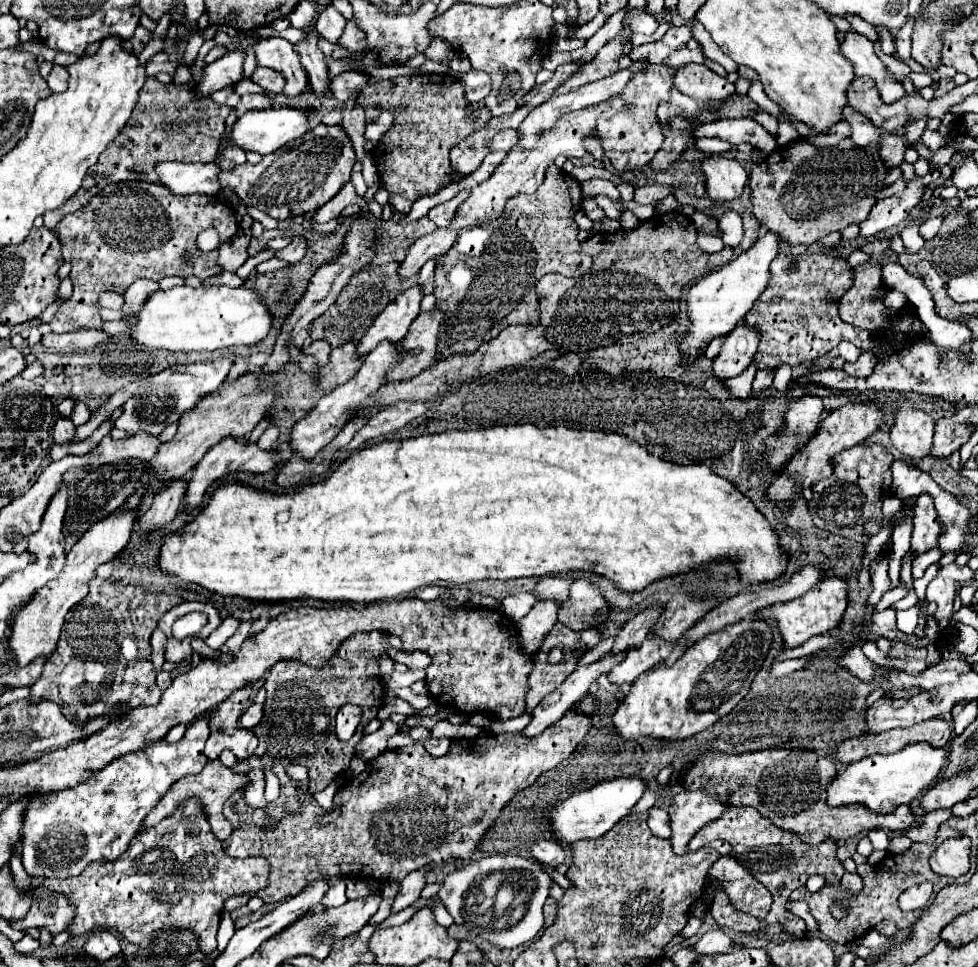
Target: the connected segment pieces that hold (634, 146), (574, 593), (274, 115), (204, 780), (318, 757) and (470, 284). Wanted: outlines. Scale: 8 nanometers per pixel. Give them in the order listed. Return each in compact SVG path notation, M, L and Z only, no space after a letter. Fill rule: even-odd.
M665 64L649 66L649 68L633 74L633 78L627 82L623 92L617 94L625 102L623 112L619 112L617 116L613 116L609 120L597 122L595 136L601 140L605 158L613 164L613 168L619 174L631 172L635 168L643 168L661 150L663 132L661 132L661 124L659 124L655 112L657 112L659 102L669 102L669 92L673 88L673 74L675 74L675 70Z
M579 578L579 580L575 580L575 582L571 584L571 588L569 588L569 598L567 598L565 602L559 602L557 620L559 620L561 624L565 624L567 628L575 630L575 632L583 632L583 630L587 630L587 628L595 628L597 624L607 622L607 618L609 618L609 608L607 608L607 612L601 612L601 604L605 606L607 602L605 602L605 598L597 592L597 588L595 588L589 580Z
M267 108L267 110L251 110L245 112L233 126L231 132L231 144L243 148L245 152L257 152L257 154L271 154L273 150L279 150L291 140L301 138L309 130L309 114L295 108Z
M211 760L211 762L205 764L205 770L203 770L201 774L197 774L197 776L185 776L185 778L177 780L177 782L169 788L169 792L165 794L165 798L161 798L161 802L149 812L149 816L145 818L145 822L141 822L141 830L139 830L139 832L157 826L157 822L161 822L163 818L169 818L169 814L173 814L173 810L177 810L185 800L197 798L197 800L201 802L201 810L205 810L205 816L209 818L209 824L211 824L213 834L215 834L219 840L225 840L225 838L231 836L233 826L231 826L231 824L227 822L227 818L223 816L221 808L223 808L225 800L227 800L235 790L241 790L241 788L245 788L247 784L249 784L249 776L235 774L235 772L231 772L231 768L223 766L219 760Z
M359 632L359 634L353 634L347 638L347 642L341 642L341 646L337 648L337 654L323 666L323 668L311 668L307 664L301 664L297 660L281 660L273 666L273 670L269 670L267 674L267 680L265 680L265 690L267 690L267 700L263 704L263 720L253 728L253 734L257 734L259 738L259 748L257 748L257 754L253 758L257 758L257 762L251 762L251 764L245 764L245 770L249 770L251 766L253 768L271 768L281 784L285 784L281 788L281 796L277 802L271 804L271 808L265 808L265 814L271 816L273 820L281 820L285 814L289 812L295 812L301 802L299 802L299 794L297 794L297 788L293 786L293 782L285 776L285 768L289 764L305 764L309 768L309 792L315 794L323 788L327 788L333 778L337 778L343 770L349 768L349 762L351 758L355 756L353 748L363 738L362 728L359 728L357 732L346 742L337 740L335 732L333 732L333 724L335 724L335 716L337 716L337 710L343 706L343 704L355 704L359 706L377 706L374 712L378 711L378 706L382 704L382 699L385 695L383 692L383 686L381 686L381 674L379 674L379 658L381 658L381 652L385 652L385 648L389 646L389 634L383 634L383 632Z
M549 166L545 182L529 196L527 208L517 206L515 196L507 202L501 218L459 232L453 250L439 258L435 270L433 294L445 320L437 340L437 360L445 360L453 354L471 354L483 342L495 338L505 326L537 322L537 282L549 272L579 278L591 268L591 258L581 254L581 244L577 240L573 216L579 210L579 182L561 168ZM571 196L579 202L571 202Z

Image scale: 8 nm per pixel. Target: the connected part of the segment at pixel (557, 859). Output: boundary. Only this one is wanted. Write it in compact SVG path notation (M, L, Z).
M539 840L539 842L535 842L531 846L531 854L533 854L533 858L537 862L549 864L553 868L559 866L559 864L563 864L563 860L565 860L565 850L555 840Z

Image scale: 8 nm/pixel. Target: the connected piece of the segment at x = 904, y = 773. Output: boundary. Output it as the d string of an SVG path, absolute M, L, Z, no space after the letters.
M909 744L893 754L873 754L861 762L849 764L845 770L837 770L833 782L827 786L827 804L829 806L849 806L859 804L875 814L889 814L901 804L909 804L929 786L939 770L947 762L947 750L935 750L929 744Z

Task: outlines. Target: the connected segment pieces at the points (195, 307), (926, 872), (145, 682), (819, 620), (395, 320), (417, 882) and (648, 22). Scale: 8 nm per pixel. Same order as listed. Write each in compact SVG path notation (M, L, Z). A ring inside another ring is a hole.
M179 286L171 290L159 290L151 294L141 312L135 312L137 324L131 324L131 338L147 348L165 348L173 352L193 352L193 350L221 350L231 346L249 346L267 338L273 326L273 314L267 304L263 304L263 296L249 288L229 288L229 286L201 286L189 288Z
M915 842L915 844L911 844L911 848L909 848L905 854L897 854L897 856L895 856L895 854L889 854L889 856L885 856L877 866L871 866L871 864L867 864L867 862L865 862L865 864L859 864L859 866L857 866L857 874L863 878L863 888L861 888L861 892L859 892L857 896L849 896L849 892L847 892L841 884L833 884L833 886L825 886L821 892L815 892L815 894L807 892L807 888L801 886L801 888L797 888L797 890L791 892L789 900L803 900L803 902L807 902L809 908L811 908L813 918L815 918L817 924L819 924L819 930L821 930L829 940L833 940L835 944L849 944L849 942L861 938L867 930L875 928L875 924L879 924L881 920L893 920L899 930L909 928L909 926L923 914L925 908L915 910L915 912L903 912L903 910L899 908L899 904L897 904L899 894L905 892L907 888L915 886L915 884L921 884L921 882L929 880L929 882L933 882L933 896L931 896L931 900L927 902L927 906L929 906L929 904L933 902L937 890L943 888L943 884L949 882L947 878L943 878L943 876L939 876L939 874L935 874L935 872L931 870L931 866L929 866L929 856L931 856L931 852L933 852L933 844L919 844L919 842ZM833 900L839 900L839 902L845 902L845 904L847 904L847 908L849 908L849 916L847 916L847 918L835 920L835 918L831 916L829 904L831 904Z
M93 578L89 594L67 614L55 652L45 662L41 678L31 686L29 702L57 702L71 722L109 714L113 706L157 704L161 690L155 684L149 640L159 618L179 602L183 602L181 594L145 592L141 586L127 584L123 588L121 582Z
M833 576L833 578L823 578L821 582L817 582L817 586L809 590L809 594L803 594L801 598L779 602L779 604L767 606L765 610L759 610L755 618L765 620L765 622L771 622L771 620L777 622L777 630L783 644L781 650L789 650L789 648L801 646L815 634L827 634L833 628L837 628L843 618L845 606L847 606L847 584L845 580L839 580Z
M419 286L409 288L393 302L389 302L385 310L373 320L373 326L367 330L367 334L359 340L357 354L359 356L369 354L383 340L399 344L405 338L411 322L419 316L419 304L421 304Z
M427 866L427 868L423 868L423 870L411 872L411 874L401 882L401 888L399 888L399 892L397 892L397 896L395 896L395 902L393 902L393 906L391 906L391 914L401 912L403 908L411 906L411 904L419 898L421 890L423 890L423 886L425 886L425 878L429 876L429 872L431 872L431 868Z
M639 14L639 16L629 16L625 20L625 26L631 30L631 32L641 32L641 34L653 34L657 30L657 22L653 16L649 14Z

